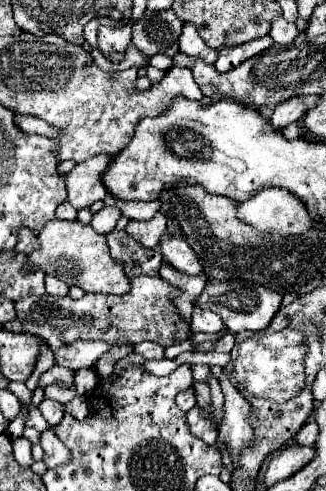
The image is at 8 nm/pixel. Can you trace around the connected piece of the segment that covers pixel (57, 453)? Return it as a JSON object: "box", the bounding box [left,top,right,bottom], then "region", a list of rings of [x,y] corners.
{"box":[41,429,71,469],"region":[[[53,429],[41,433],[41,447],[45,451],[43,463],[47,465],[47,469],[57,469],[59,465],[71,461],[71,453],[67,453],[67,447],[63,445],[63,441],[59,441],[59,437],[55,437]]]}

